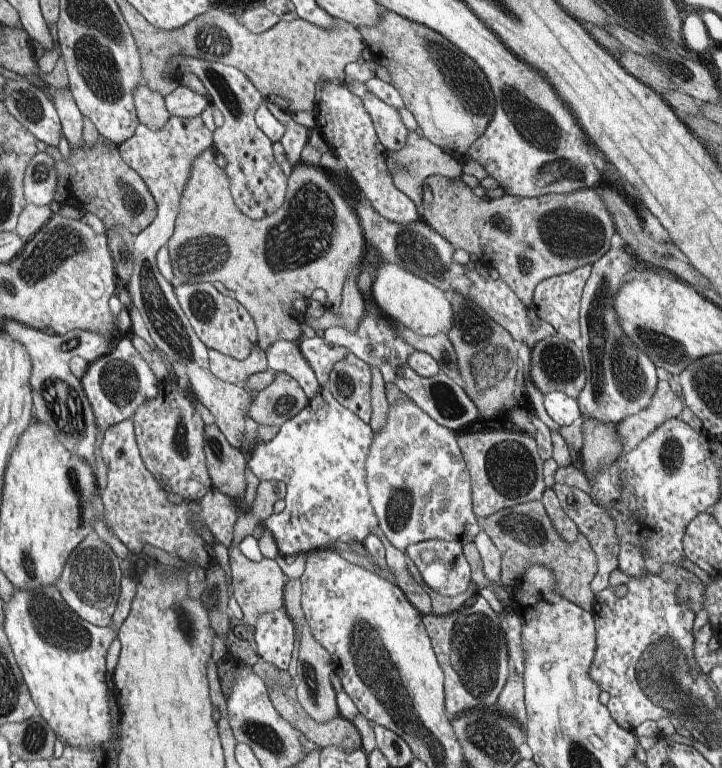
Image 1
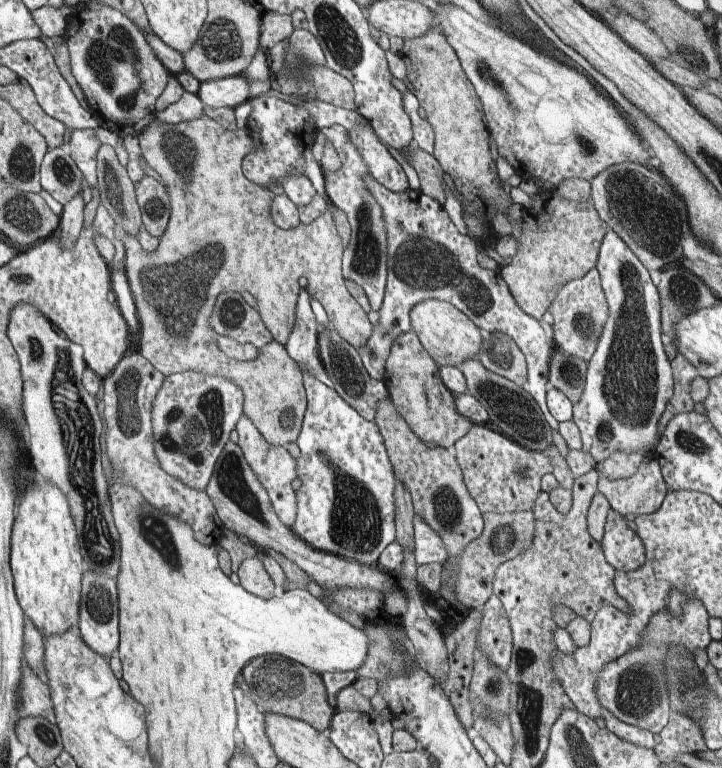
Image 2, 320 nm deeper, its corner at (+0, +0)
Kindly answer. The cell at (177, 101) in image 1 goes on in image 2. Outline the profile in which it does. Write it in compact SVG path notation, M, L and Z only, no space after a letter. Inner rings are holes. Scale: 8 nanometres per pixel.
M242 75L223 77L209 82L200 83L197 96L202 103L211 108L228 107L236 109L250 100L251 84Z

